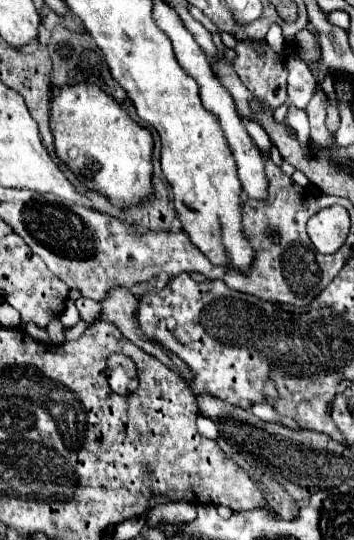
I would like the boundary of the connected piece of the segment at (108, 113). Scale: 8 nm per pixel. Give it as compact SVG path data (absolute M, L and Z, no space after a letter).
M77 83L61 87L51 101L51 131L57 157L87 189L105 195L121 209L129 209L151 197L153 137L149 129L135 123L127 111L97 85Z

